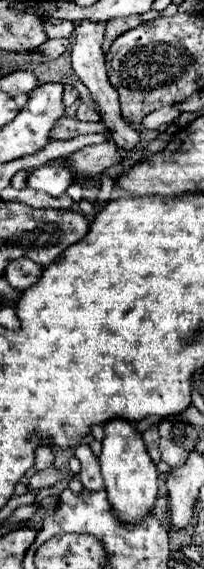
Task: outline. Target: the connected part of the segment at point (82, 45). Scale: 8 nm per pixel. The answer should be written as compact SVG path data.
M75 22L75 44L71 48L71 58L73 58L73 70L75 74L81 78L81 82L89 88L91 98L97 104L97 110L101 114L101 120L105 122L105 126L109 126L109 130L113 132L111 138L123 146L125 150L135 150L139 144L139 132L133 130L123 118L121 118L121 110L119 110L119 96L117 90L109 84L107 80L107 70L105 70L105 56L101 52L101 44L103 44L103 34L105 34L105 24L107 22Z

